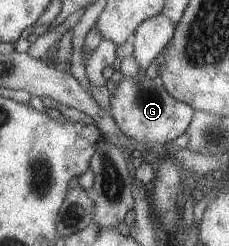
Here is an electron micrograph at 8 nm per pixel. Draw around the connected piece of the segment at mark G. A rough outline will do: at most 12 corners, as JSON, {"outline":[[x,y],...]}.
{"outline":[[160,75],[122,76],[110,115],[126,137],[166,144],[194,109]]}

